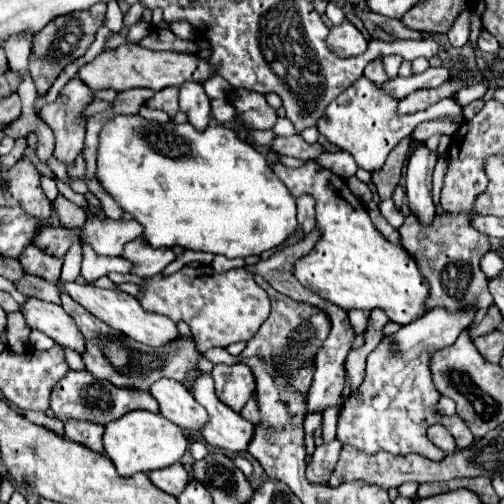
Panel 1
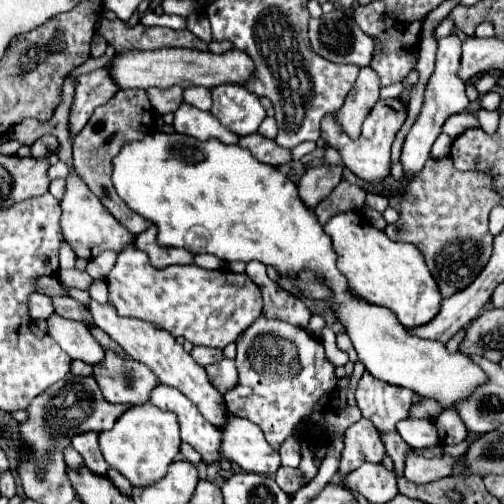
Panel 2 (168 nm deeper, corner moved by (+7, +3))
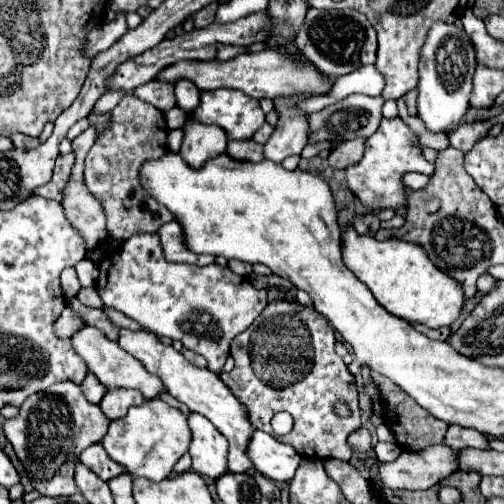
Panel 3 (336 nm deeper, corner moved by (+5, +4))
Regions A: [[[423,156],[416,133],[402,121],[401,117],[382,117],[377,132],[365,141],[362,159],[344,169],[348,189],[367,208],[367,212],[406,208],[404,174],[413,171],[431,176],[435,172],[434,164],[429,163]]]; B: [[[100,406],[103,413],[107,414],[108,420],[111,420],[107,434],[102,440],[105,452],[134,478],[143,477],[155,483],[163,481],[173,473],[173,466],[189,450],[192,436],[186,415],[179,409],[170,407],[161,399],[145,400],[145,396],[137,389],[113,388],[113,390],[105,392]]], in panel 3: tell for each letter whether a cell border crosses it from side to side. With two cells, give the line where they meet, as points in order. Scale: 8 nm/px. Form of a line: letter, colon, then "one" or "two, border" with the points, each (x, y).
A: one
B: two, border (146, 402), (132, 405), (124, 416), (111, 420)

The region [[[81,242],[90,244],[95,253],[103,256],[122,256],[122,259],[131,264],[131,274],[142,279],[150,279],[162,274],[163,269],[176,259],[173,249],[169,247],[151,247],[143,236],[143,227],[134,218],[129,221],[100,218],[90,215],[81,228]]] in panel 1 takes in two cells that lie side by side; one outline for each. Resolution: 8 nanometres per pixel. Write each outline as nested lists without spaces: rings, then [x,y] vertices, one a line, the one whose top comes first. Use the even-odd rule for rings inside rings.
[[[90,215],[81,228],[81,242],[90,244],[95,253],[121,256],[124,244],[143,236],[143,227],[134,218],[129,221]]]
[[[144,236],[124,244],[121,256],[131,264],[131,274],[142,279],[162,274],[163,269],[177,257],[169,247],[151,247]]]

